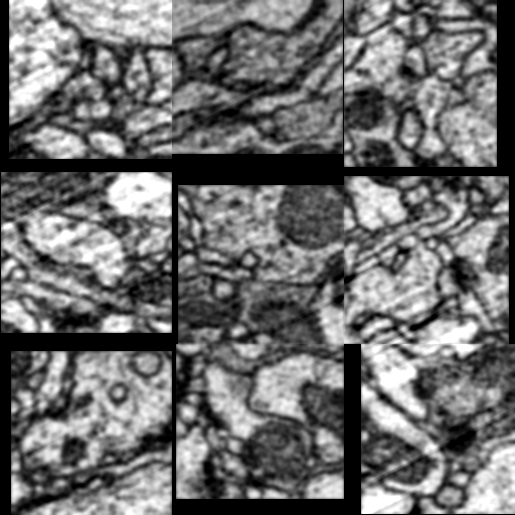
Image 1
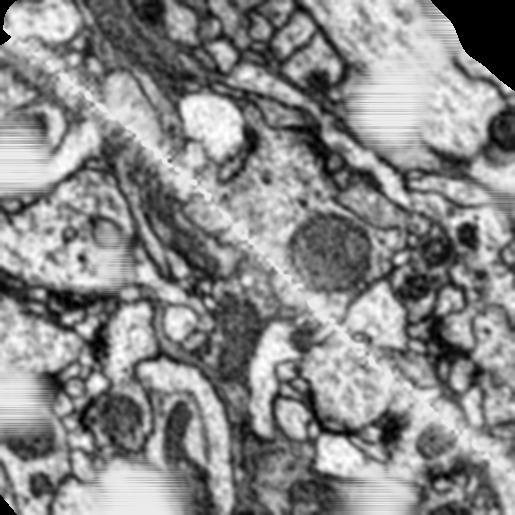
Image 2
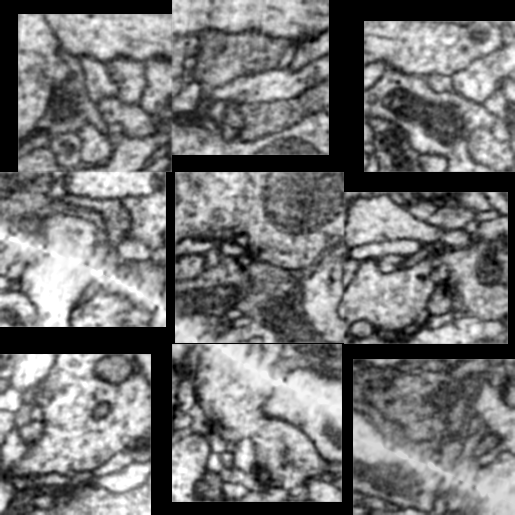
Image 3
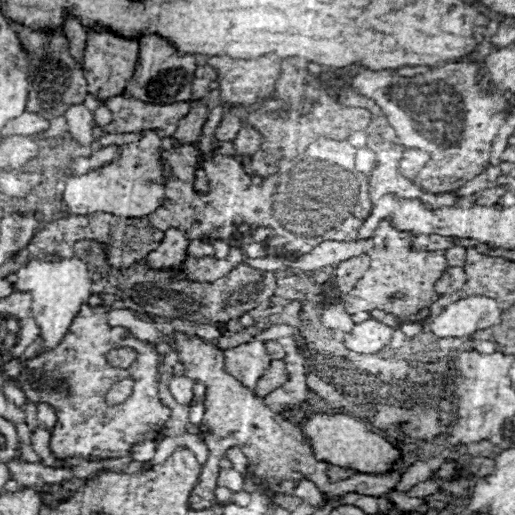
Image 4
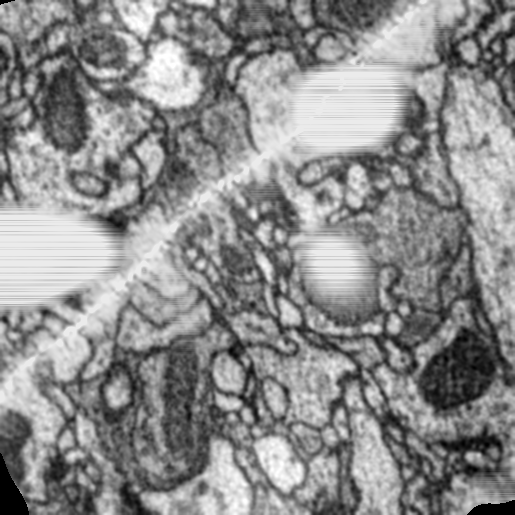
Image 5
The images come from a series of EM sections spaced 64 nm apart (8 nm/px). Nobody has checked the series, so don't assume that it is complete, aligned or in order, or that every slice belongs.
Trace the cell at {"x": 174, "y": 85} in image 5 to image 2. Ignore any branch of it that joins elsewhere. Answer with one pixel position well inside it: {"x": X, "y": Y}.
{"x": 84, "y": 140}

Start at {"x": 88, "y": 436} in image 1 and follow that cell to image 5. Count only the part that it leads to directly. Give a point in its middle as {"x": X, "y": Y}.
{"x": 78, "y": 129}

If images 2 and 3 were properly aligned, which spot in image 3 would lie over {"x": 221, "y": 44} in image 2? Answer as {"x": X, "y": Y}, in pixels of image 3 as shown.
{"x": 90, "y": 149}

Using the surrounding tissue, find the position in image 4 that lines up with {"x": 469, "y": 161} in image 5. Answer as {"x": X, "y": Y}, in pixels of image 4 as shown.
{"x": 240, "y": 35}

